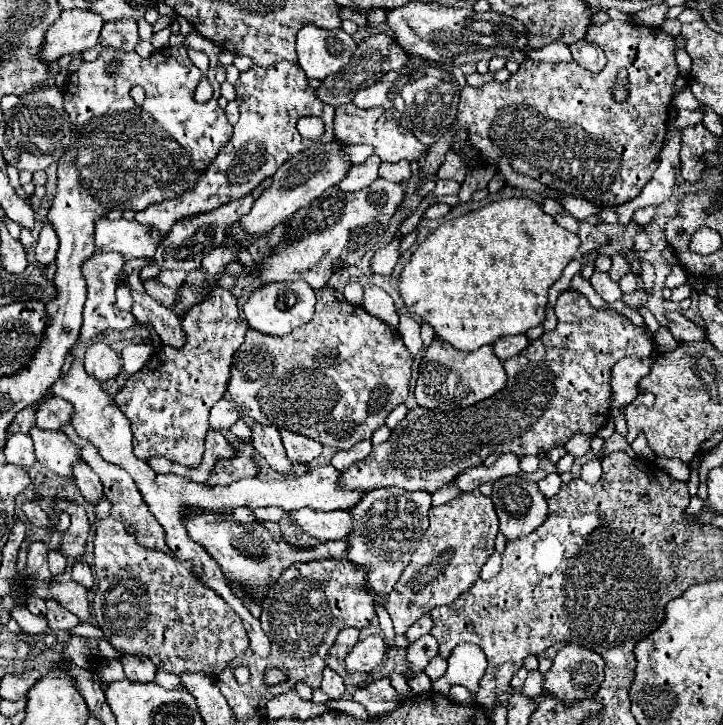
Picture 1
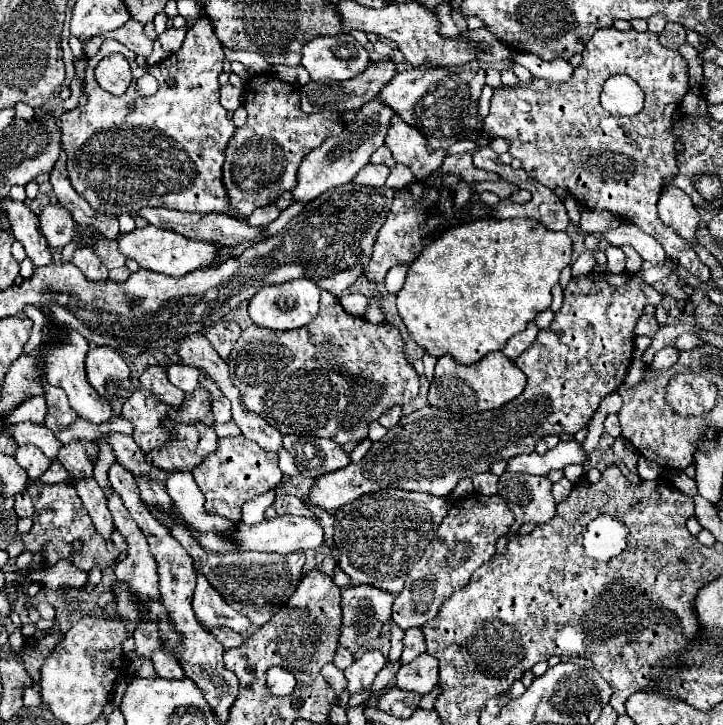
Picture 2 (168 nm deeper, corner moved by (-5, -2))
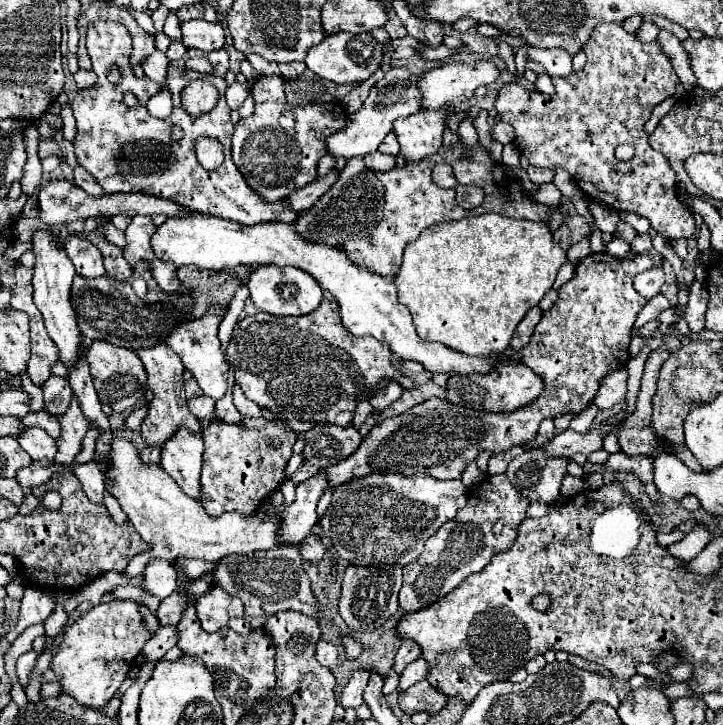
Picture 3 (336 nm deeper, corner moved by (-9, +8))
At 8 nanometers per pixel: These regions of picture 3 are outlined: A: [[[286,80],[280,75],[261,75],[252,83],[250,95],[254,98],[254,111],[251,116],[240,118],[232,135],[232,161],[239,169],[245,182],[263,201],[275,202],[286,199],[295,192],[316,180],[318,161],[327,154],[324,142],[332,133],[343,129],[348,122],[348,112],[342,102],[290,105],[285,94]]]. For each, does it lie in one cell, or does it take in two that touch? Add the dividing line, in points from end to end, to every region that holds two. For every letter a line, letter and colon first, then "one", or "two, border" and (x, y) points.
A: one

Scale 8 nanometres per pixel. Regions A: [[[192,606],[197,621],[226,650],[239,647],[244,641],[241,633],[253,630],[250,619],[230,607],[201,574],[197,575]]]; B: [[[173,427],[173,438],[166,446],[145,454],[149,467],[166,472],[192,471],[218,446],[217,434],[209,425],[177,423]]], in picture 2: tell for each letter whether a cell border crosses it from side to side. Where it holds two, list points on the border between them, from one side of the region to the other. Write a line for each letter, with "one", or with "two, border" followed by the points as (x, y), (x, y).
A: two, border (209, 631), (213, 628), (226, 626), (240, 634)
B: one

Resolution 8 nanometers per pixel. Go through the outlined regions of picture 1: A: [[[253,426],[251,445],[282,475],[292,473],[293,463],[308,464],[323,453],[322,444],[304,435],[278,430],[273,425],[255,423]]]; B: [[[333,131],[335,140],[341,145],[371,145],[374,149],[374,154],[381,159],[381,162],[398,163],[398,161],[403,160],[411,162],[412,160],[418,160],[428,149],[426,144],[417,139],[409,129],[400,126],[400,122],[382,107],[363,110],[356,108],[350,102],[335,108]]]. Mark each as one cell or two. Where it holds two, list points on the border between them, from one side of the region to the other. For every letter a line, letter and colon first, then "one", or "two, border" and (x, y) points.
A: two, border (279, 430), (278, 433), (284, 452), (293, 462)
B: one

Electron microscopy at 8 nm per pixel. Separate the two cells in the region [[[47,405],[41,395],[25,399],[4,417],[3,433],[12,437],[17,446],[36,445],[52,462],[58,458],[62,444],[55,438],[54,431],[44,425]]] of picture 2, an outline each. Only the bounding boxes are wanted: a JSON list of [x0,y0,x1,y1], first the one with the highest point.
[[4,395,47,424],[3,422,62,462]]

